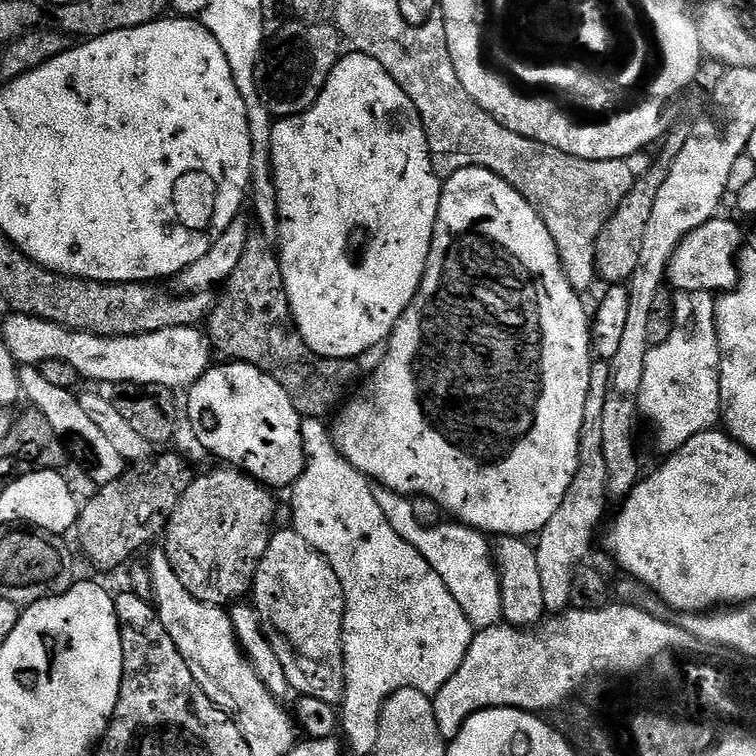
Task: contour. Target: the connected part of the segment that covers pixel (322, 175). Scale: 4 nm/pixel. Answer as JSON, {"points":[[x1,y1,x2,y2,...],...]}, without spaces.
{"points":[[355,50,349,53,349,56,348,53,341,55,322,94,310,111,300,116,277,119,272,125,272,177,278,194,278,255,282,266,282,278,286,282,286,294,296,329,302,334,306,346,310,346,312,352,323,356,325,360,359,358,366,350,370,350,370,346,385,343,396,329,396,323,416,297,416,291,420,289,420,284,424,280,442,187,441,177,437,176,432,165,428,135,420,111,416,109,414,102,410,102,406,90,402,90,402,86,398,86,398,82,394,82,394,78,374,58]]}

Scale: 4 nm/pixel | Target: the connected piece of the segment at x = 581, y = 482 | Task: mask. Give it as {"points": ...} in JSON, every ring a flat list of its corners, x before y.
{"points":[[604,362,593,363,578,446,578,470,574,474,574,482,570,482,570,490,566,490,562,506,558,506,554,518,546,522,534,544,538,558,538,574,542,574,544,606,552,614,563,613,571,605,574,578,581,565,587,561,584,559,592,548,592,535,595,534,596,527,603,522,604,511,607,510,608,504,610,505,606,454,602,454,602,414,606,407,609,382,609,365]]}

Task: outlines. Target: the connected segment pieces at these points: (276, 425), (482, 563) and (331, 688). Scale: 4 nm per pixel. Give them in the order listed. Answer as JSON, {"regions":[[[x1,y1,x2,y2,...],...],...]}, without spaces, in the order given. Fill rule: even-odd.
{"regions":[[[220,362,209,367,201,380,196,381,187,389,188,395,188,420,192,423,192,432,196,440,212,456,217,456,217,461,225,465,239,468,254,477,258,483,269,490,276,488,291,489,296,480,304,473,306,457,304,443,302,442,302,417,297,412,294,402,262,370,249,364,235,362]],[[374,487,374,502,378,502,382,514,386,514,386,522,390,522,390,526,394,526,394,530,402,534,402,538,406,538,406,542,410,542,410,546,414,546,414,550,418,550,418,554,430,562,430,566,434,566,438,578,446,582,450,594,454,594,458,606,462,606,473,629,495,628,501,623,504,611,500,573,493,560,494,552,489,537,485,533,459,522,445,522,433,528,422,526,422,522,414,518,412,500,407,496,399,496,389,488]],[[291,526,285,528,285,532,280,532,280,530,273,531,270,546,266,550,266,554,256,571,256,580,252,583,250,596,254,601,254,607,260,611,263,623,266,625,266,635,272,642,273,650,278,654,278,662,282,662,282,670,288,679,289,689,300,696,318,698,322,702,336,706,344,699,344,643,342,642,342,634,344,633,346,602,344,601,342,582,338,578,338,574,334,574,328,559,318,550,314,550,314,546,310,546,310,542,306,542,306,538,302,538,302,534,298,534,295,528]]]}

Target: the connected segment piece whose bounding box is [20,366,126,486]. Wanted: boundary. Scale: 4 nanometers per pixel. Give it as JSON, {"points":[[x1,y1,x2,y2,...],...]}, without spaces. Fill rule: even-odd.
{"points":[[24,366,20,368,20,390,23,399,29,400,31,407,44,415,46,422,56,432,56,435,70,442,73,440,82,451,88,455,88,476,93,480,93,485,99,486,114,482,126,471,126,461,122,454,114,451,114,446,102,435,102,430,90,422,86,412,82,410,79,399,72,392,62,390,62,386,53,386,51,382,46,382,42,378,39,367]]}

